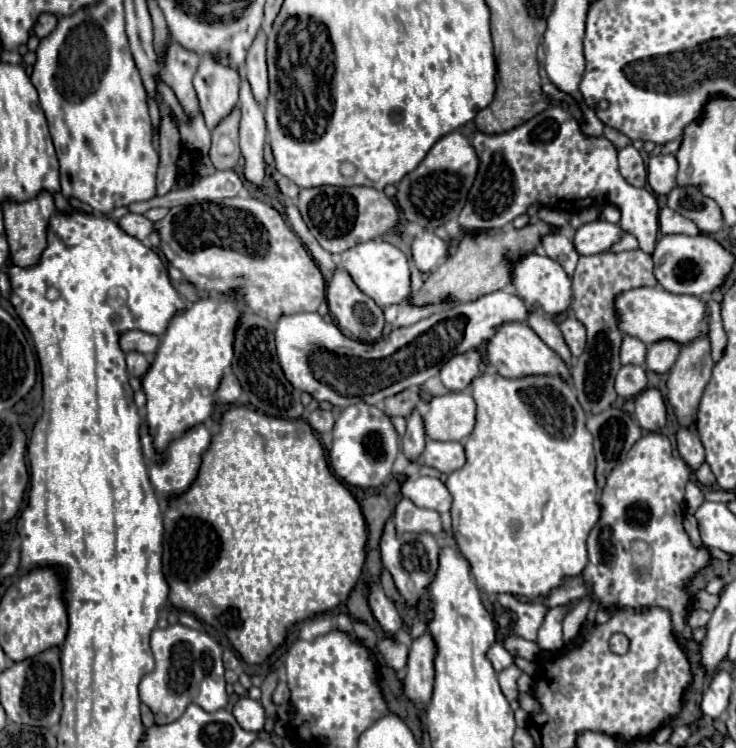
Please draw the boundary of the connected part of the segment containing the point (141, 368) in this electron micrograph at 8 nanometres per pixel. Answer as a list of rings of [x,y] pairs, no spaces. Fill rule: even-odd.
[[[128,352],[126,354],[126,368],[128,368],[130,376],[142,378],[146,374],[146,370],[148,370],[148,360],[140,352]]]

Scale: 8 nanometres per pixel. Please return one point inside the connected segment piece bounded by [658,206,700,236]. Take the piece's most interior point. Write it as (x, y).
(670, 223)

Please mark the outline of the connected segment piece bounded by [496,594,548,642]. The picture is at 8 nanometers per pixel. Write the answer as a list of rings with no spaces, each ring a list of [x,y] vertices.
[[[496,594],[496,600],[512,610],[516,614],[516,620],[514,620],[514,634],[526,638],[526,640],[532,640],[536,642],[536,632],[544,620],[544,614],[548,612],[548,608],[540,602],[534,602],[534,604],[522,604],[522,602],[516,602],[510,594]]]

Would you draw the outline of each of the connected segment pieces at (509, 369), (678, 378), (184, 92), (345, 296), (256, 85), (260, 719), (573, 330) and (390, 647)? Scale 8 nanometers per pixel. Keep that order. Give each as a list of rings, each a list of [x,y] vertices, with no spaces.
[[[504,322],[496,328],[494,336],[488,340],[486,346],[488,362],[498,370],[498,374],[506,378],[522,378],[528,374],[554,374],[554,376],[568,376],[568,368],[562,358],[550,350],[540,336],[526,324],[526,322]]]
[[[700,336],[688,344],[684,344],[680,348],[678,360],[674,364],[674,368],[670,370],[670,378],[668,378],[668,400],[678,416],[680,426],[692,426],[696,420],[696,412],[698,412],[698,404],[702,398],[702,392],[708,384],[712,376],[712,358],[710,358],[710,338],[708,336]]]
[[[172,44],[166,52],[166,56],[160,62],[160,82],[166,82],[180,106],[186,118],[194,118],[198,114],[198,102],[196,92],[192,90],[192,74],[198,66],[198,54],[192,54],[190,50],[184,50],[178,44]]]
[[[340,266],[332,272],[332,278],[326,282],[326,300],[328,300],[332,318],[338,322],[338,326],[342,328],[344,334],[348,334],[356,340],[362,340],[362,342],[374,342],[376,338],[382,336],[382,328],[384,328],[382,308],[378,308],[376,302],[372,302],[372,298],[362,294],[358,290],[358,286],[354,284],[354,280],[350,278],[350,274]]]
[[[260,32],[248,50],[246,78],[250,82],[254,100],[264,104],[268,98],[268,72],[266,72],[266,36]]]
[[[248,696],[240,698],[240,700],[234,704],[232,714],[234,714],[234,718],[238,720],[238,724],[240,724],[244,730],[248,730],[248,732],[260,732],[260,730],[264,728],[264,720],[266,720],[264,708],[262,708],[260,702],[256,702],[256,700],[248,698]]]
[[[570,316],[564,322],[560,322],[558,326],[560,326],[560,332],[562,332],[568,348],[572,350],[572,356],[578,358],[586,348],[586,328],[584,328],[584,324]]]
[[[384,638],[376,644],[376,648],[380,650],[384,662],[394,668],[396,672],[402,672],[406,666],[406,658],[408,658],[408,646],[394,640],[394,638]]]

